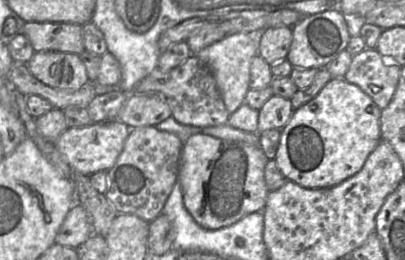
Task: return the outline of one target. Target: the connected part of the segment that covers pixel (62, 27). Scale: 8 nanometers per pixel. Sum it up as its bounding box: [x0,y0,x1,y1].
[22,22,85,55]

